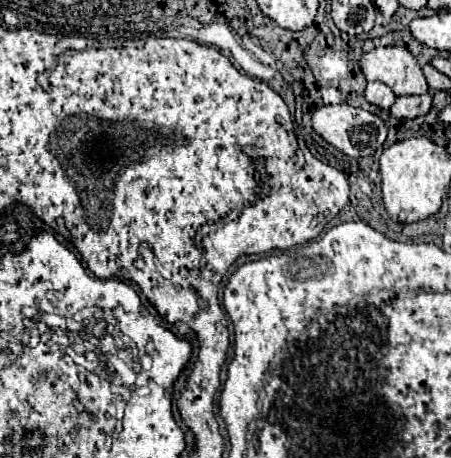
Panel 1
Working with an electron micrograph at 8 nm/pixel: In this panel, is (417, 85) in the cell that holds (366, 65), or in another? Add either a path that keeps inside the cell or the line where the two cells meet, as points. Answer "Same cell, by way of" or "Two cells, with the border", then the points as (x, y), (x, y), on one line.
Same cell, by way of (400, 80), (404, 88)

